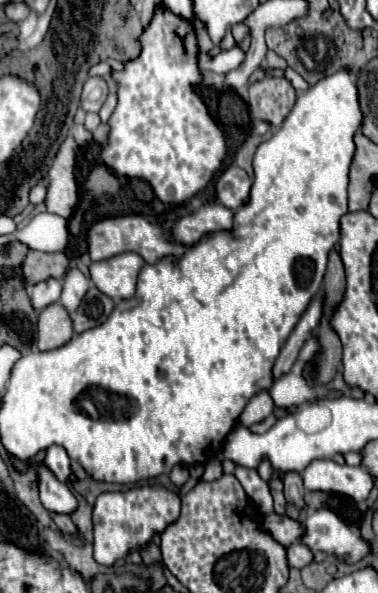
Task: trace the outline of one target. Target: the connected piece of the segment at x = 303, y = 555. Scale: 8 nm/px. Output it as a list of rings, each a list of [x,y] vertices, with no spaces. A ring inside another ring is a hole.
[[[294,542],[292,546],[288,546],[288,562],[290,562],[290,566],[294,566],[294,568],[304,568],[304,566],[308,566],[312,560],[314,560],[314,554],[312,554],[312,550],[310,550],[306,544]]]

